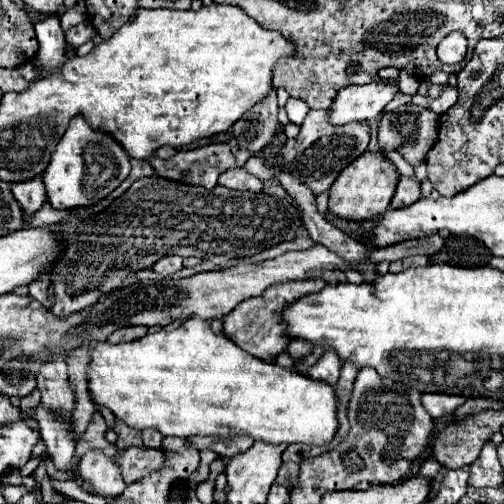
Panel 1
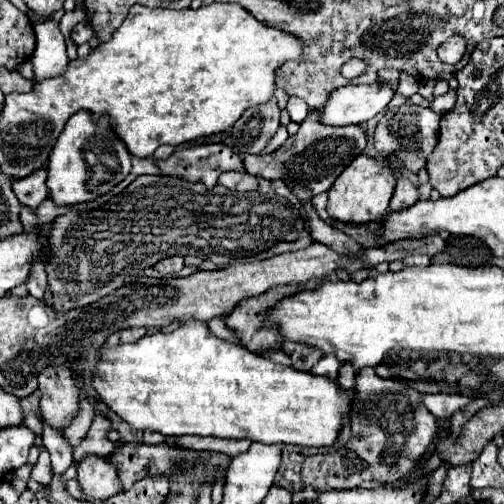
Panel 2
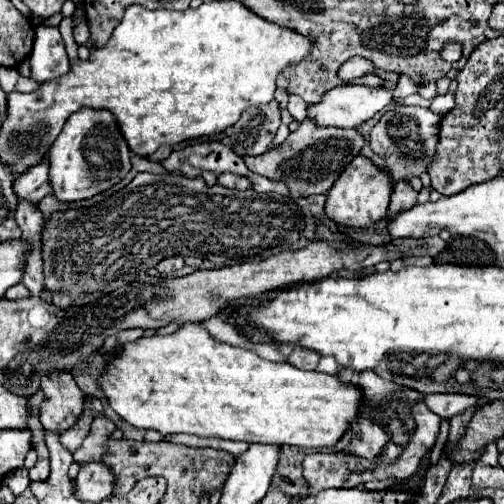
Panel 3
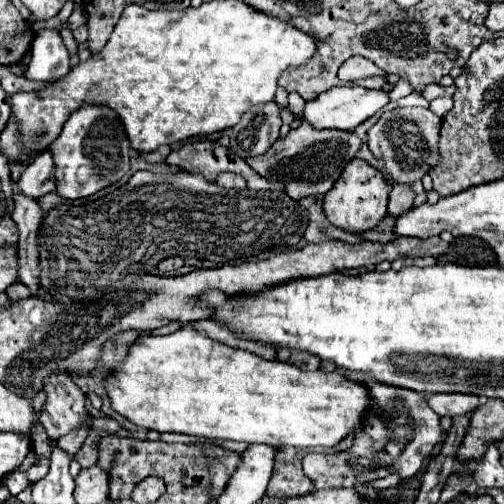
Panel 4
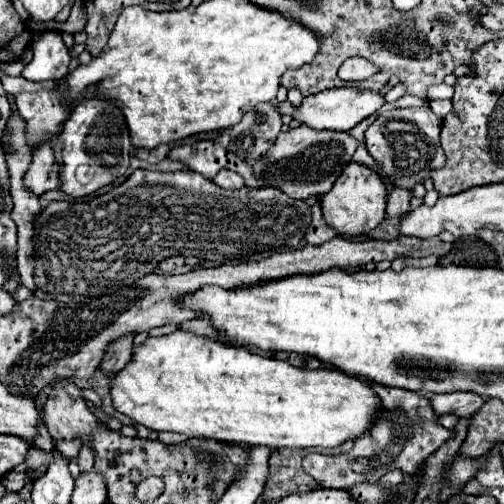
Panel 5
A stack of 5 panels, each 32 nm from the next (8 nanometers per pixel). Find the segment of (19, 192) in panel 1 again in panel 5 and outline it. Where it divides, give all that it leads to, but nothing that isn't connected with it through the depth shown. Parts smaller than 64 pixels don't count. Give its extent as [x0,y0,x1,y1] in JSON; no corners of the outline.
[24,142,60,194]

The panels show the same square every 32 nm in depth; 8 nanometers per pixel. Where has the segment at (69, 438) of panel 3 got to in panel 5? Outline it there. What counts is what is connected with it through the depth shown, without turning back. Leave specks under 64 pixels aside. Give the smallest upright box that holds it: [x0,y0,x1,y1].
[56,440,80,460]

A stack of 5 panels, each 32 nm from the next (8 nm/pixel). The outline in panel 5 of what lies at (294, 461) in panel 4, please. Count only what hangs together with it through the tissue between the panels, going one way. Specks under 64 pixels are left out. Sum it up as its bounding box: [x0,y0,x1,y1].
[262,448,316,500]

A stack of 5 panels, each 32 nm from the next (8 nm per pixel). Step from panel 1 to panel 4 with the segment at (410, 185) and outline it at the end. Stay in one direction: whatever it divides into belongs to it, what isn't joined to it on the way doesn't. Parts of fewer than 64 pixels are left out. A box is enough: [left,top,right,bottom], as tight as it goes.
[388,184,414,216]

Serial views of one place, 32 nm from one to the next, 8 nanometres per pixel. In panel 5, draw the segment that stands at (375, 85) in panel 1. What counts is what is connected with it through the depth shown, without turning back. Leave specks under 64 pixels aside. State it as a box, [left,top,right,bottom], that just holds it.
[276,88,384,132]

